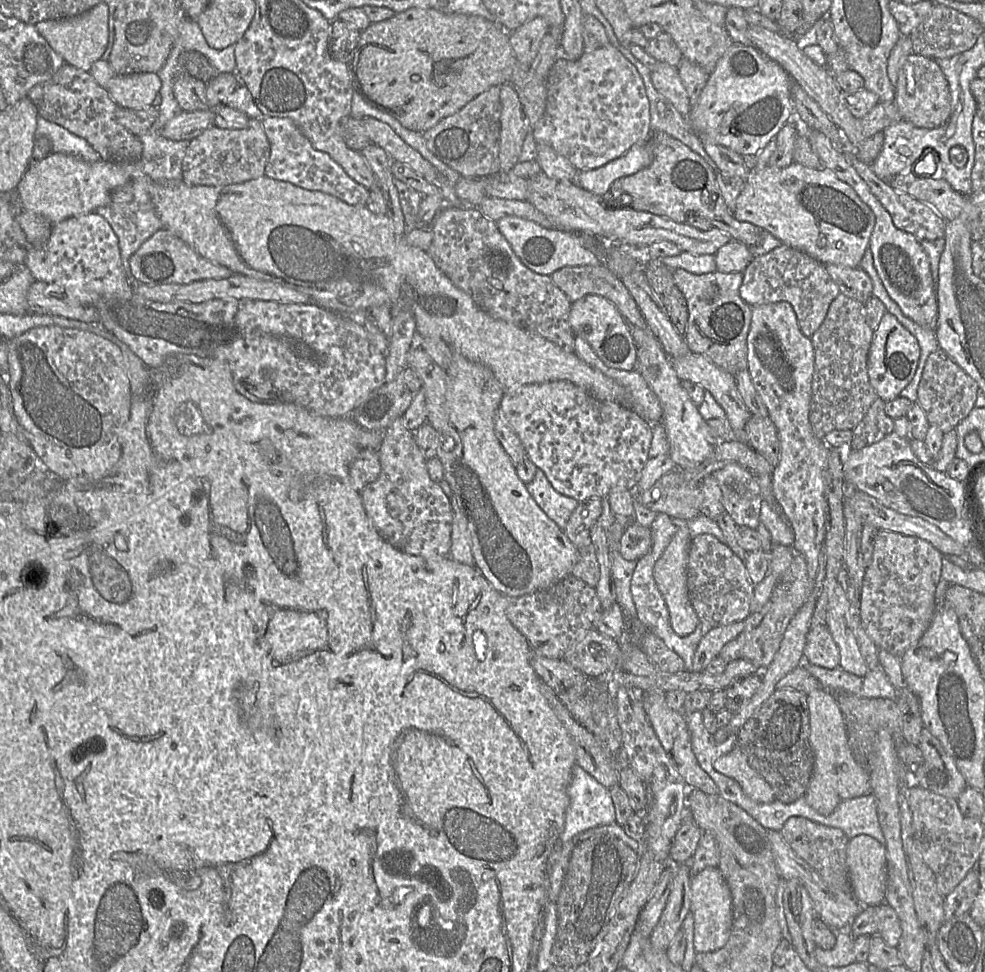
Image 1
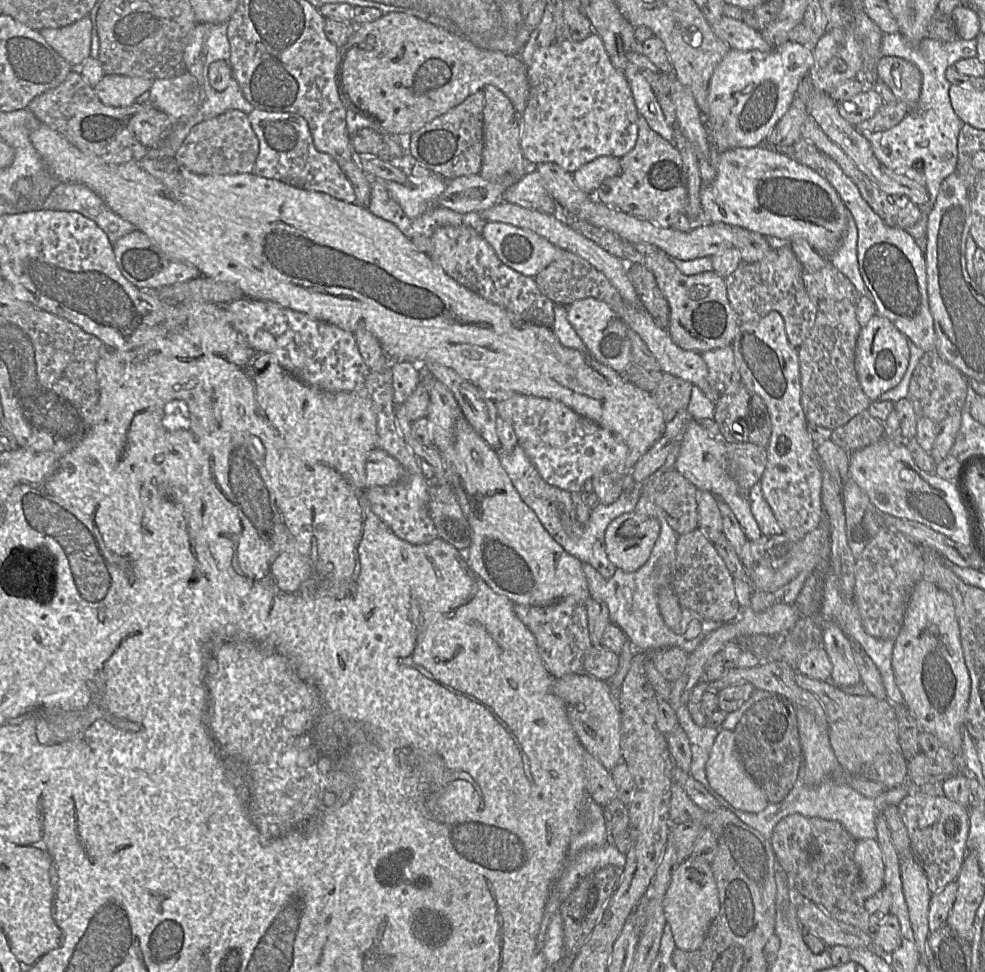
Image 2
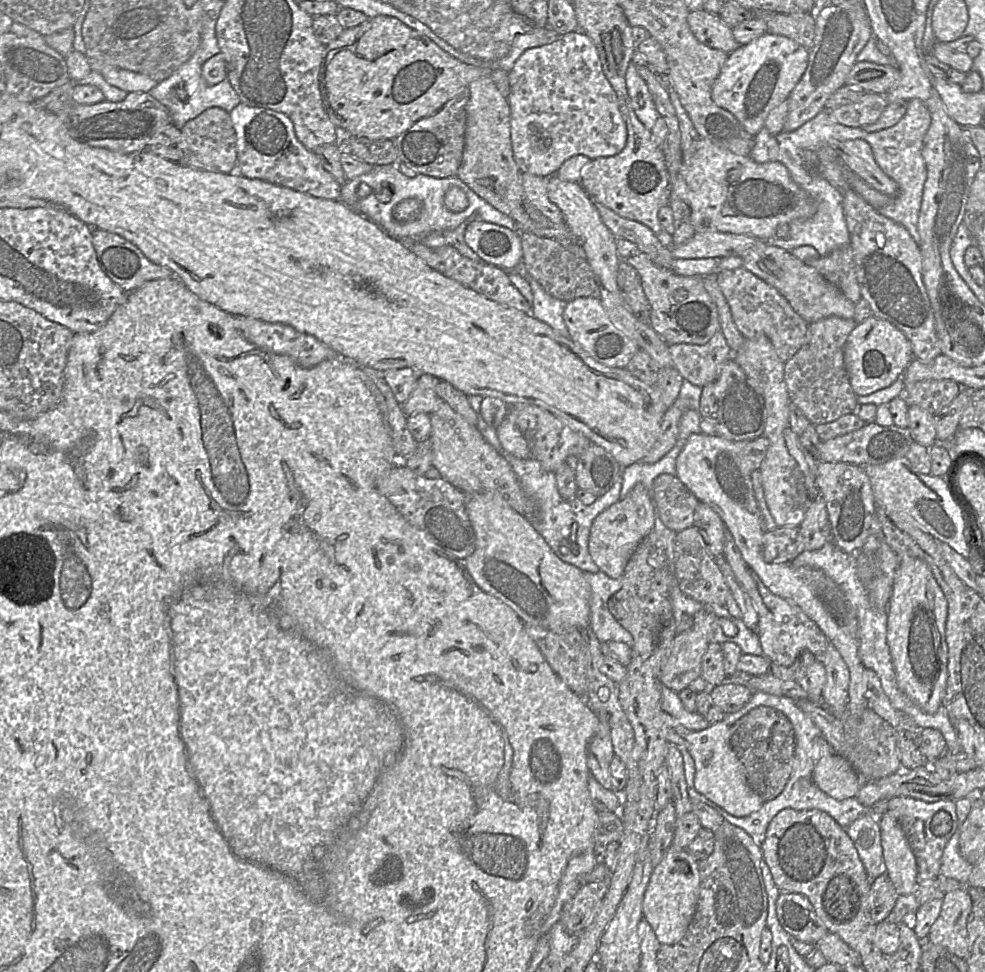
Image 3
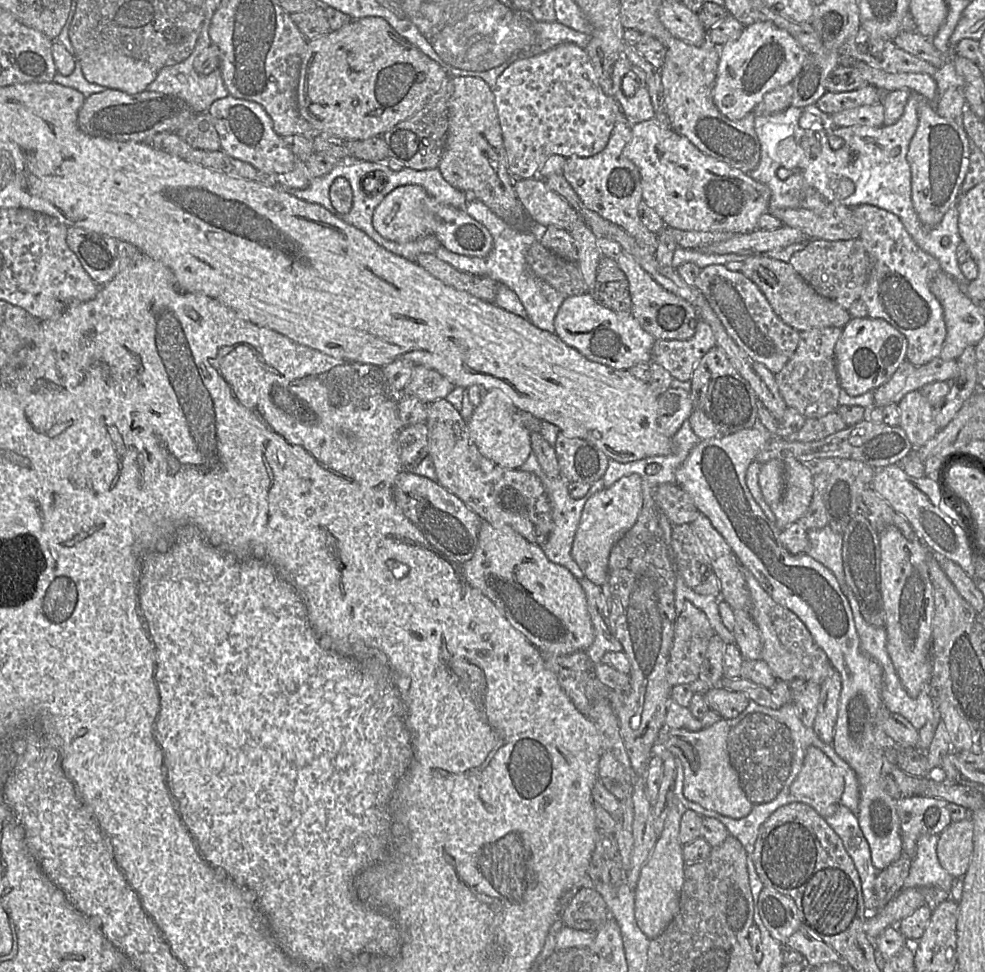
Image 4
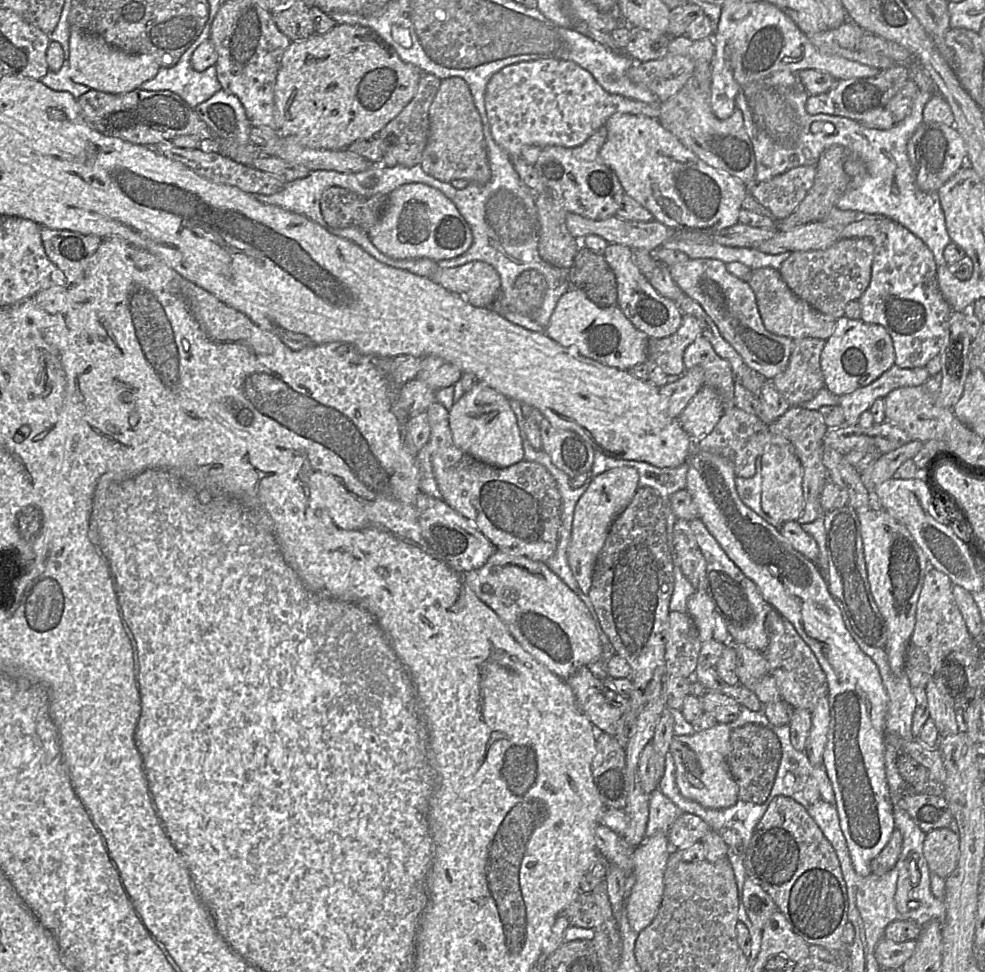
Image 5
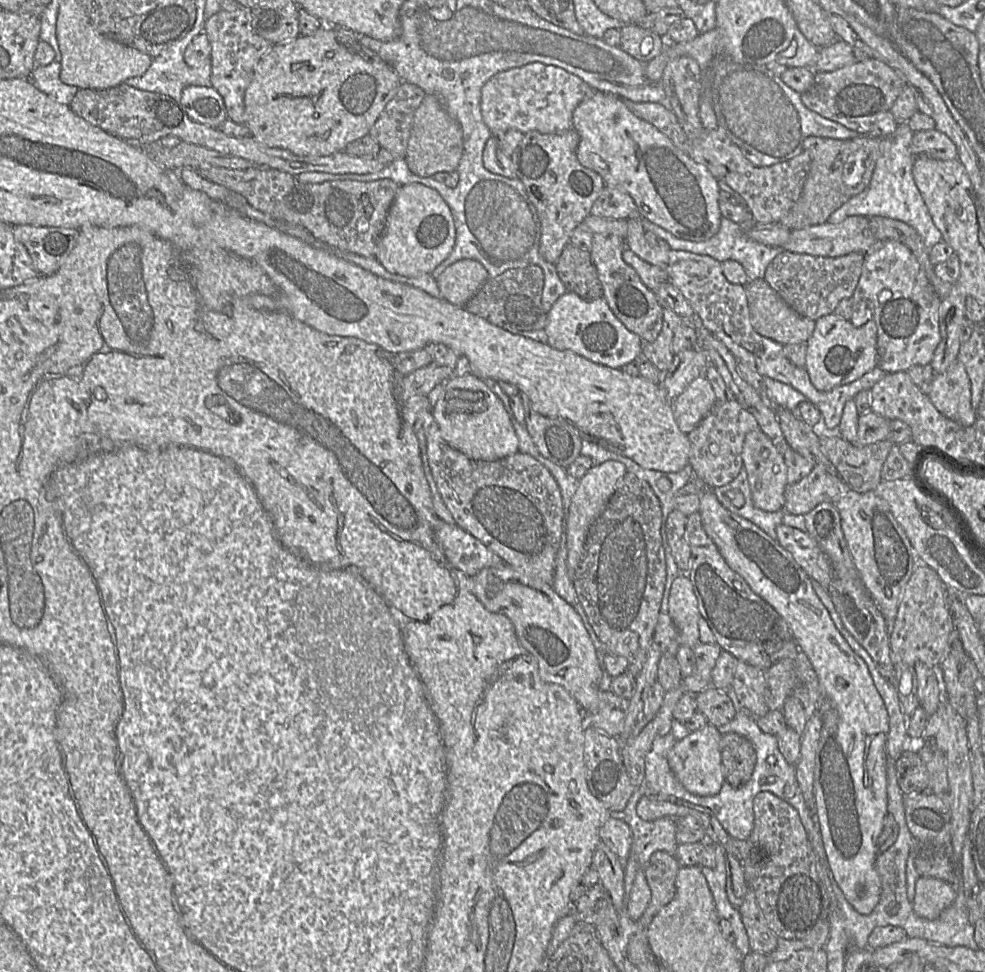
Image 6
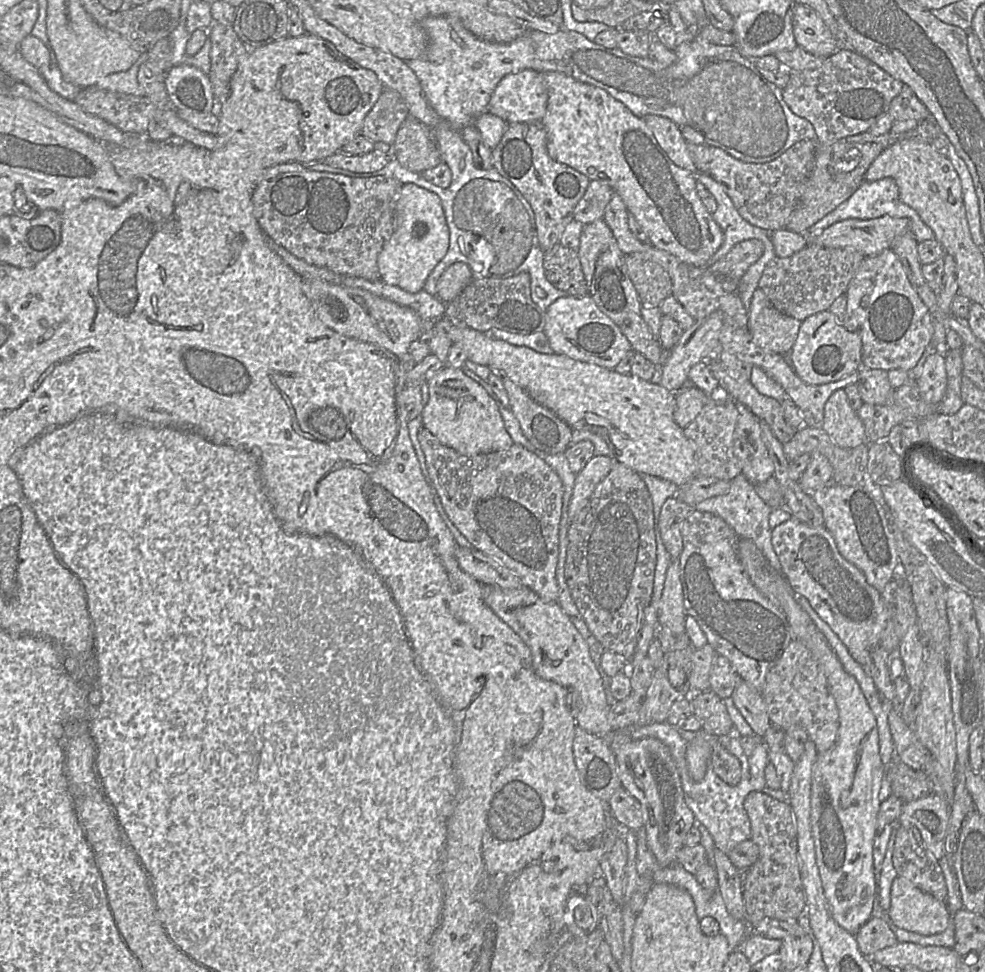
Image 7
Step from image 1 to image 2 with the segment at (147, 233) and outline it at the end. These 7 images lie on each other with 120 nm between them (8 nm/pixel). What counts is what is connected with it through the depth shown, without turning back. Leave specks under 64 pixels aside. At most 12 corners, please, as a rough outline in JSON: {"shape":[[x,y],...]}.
{"shape":[[59,183],[29,210],[74,211],[114,245],[136,227],[87,186]]}

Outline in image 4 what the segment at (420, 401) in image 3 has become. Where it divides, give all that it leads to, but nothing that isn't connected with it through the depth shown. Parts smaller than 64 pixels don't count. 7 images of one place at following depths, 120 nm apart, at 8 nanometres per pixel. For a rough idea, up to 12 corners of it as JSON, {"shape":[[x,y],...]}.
{"shape":[[415,365],[403,393],[429,405],[454,387],[436,370]]}

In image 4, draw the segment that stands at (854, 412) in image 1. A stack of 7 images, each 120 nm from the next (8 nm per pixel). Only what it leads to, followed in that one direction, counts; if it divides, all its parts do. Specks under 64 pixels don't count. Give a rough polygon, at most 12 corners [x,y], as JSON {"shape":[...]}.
{"shape":[[842,328],[800,332],[775,375],[806,419],[836,412],[834,349]]}

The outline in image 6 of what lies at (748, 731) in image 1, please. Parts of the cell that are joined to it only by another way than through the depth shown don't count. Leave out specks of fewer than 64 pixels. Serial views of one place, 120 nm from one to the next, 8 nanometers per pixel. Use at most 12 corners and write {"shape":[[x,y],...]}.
{"shape":[[736,733],[722,737],[723,775],[740,788],[757,762],[752,743]]}

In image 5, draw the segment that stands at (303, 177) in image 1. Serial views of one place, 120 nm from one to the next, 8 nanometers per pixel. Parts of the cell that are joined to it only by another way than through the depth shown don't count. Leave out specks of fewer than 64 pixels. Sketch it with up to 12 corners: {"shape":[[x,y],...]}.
{"shape":[[223,89],[194,108],[214,150],[251,166],[260,148],[240,100]]}

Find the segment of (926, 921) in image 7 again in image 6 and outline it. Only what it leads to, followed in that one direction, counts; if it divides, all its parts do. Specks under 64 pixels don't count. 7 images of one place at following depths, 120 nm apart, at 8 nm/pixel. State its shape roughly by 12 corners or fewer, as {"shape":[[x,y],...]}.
{"shape":[[933,877],[915,882],[912,907],[934,920],[955,898],[954,887]]}

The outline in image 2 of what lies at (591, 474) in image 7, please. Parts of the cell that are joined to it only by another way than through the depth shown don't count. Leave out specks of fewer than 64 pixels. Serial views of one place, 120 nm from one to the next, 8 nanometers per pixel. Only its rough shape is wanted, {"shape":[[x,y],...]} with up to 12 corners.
{"shape":[[624,513],[608,525],[608,559],[624,572],[647,562],[655,518]]}

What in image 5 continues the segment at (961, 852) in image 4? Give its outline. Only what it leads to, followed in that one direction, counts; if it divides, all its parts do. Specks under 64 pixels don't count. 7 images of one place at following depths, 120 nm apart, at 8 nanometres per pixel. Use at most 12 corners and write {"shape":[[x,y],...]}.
{"shape":[[949,827],[926,834],[922,856],[931,873],[948,877],[960,839]]}

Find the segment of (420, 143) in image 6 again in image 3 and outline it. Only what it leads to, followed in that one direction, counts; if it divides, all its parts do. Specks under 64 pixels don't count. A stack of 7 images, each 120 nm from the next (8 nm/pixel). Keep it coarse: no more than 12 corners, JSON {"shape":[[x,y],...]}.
{"shape":[[468,85],[457,176],[519,233],[577,243],[527,200],[507,98]]}

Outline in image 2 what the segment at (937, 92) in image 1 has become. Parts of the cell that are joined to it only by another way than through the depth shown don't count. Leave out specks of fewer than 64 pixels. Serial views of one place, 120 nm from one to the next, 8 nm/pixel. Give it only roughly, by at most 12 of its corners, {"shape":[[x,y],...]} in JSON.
{"shape":[[882,56],[877,74],[908,110],[917,106],[922,74],[911,62]]}

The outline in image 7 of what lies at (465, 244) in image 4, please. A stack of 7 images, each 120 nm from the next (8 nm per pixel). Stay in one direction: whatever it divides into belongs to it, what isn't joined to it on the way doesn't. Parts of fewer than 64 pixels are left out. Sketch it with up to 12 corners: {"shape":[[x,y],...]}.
{"shape":[[402,185],[380,279],[424,289],[449,248],[440,198]]}

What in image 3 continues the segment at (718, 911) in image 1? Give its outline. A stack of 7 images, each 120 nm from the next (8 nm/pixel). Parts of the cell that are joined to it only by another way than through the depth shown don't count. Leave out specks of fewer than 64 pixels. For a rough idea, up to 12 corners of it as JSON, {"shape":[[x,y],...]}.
{"shape":[[671,846],[653,869],[643,917],[661,944],[696,911],[698,861]]}

